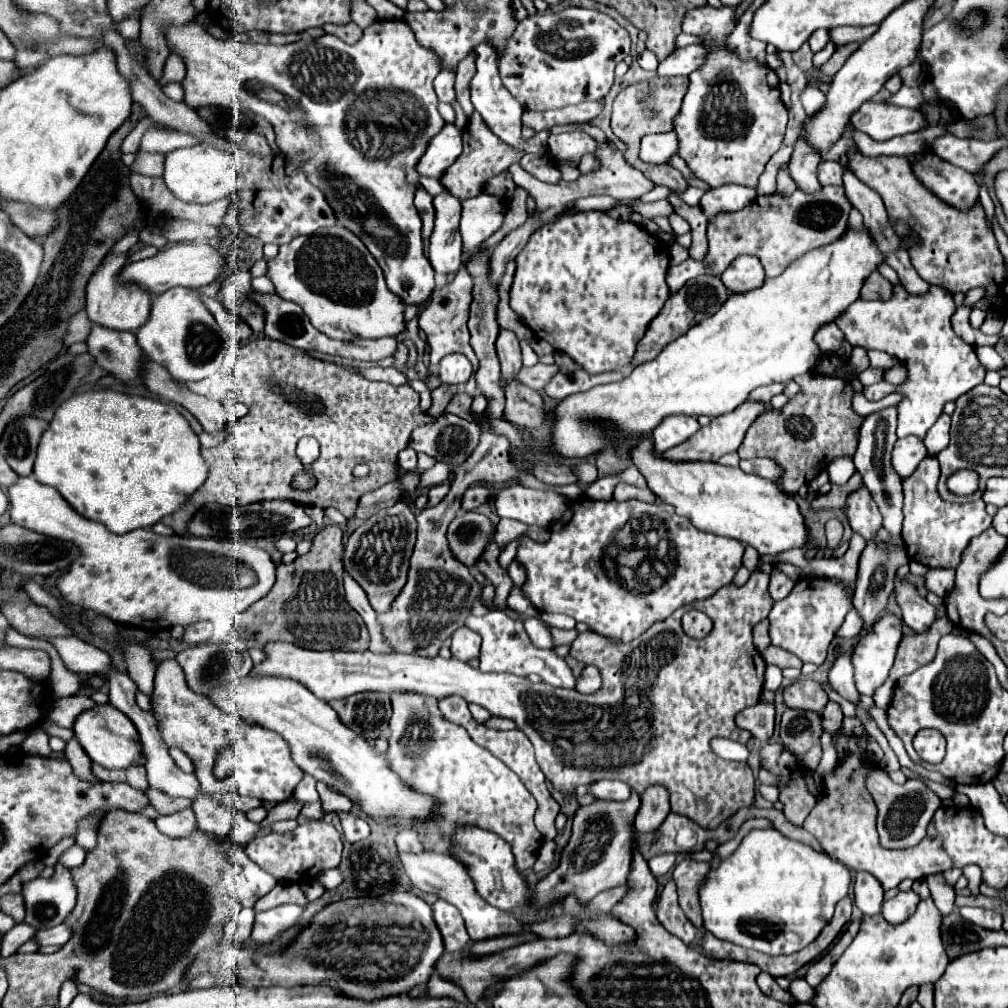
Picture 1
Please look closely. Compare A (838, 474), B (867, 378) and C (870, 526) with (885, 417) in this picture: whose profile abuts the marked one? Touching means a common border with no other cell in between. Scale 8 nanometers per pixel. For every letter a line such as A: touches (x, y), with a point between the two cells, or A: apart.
A: touches (853, 463)
B: apart
C: touches (875, 503)

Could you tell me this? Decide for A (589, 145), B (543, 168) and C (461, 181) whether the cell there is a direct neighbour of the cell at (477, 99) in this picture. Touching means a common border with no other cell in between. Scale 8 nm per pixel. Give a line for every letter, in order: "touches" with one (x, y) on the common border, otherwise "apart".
A: touches (546, 143)
B: touches (535, 153)
C: touches (496, 134)

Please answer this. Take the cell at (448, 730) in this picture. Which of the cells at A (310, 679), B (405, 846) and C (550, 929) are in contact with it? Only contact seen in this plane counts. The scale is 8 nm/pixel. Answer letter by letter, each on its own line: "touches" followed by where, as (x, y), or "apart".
A: touches (415, 693)
B: touches (421, 842)
C: touches (436, 852)

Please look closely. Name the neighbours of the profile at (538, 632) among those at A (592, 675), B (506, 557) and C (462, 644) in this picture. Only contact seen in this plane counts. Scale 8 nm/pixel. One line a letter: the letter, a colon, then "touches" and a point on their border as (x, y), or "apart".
A: apart
B: apart
C: apart

